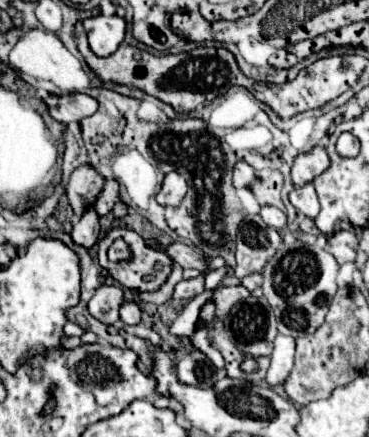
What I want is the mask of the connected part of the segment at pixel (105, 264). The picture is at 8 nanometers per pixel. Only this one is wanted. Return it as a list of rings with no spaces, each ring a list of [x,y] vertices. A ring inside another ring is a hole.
[[[113,229],[111,233],[107,233],[107,235],[99,241],[99,265],[101,265],[103,269],[107,269],[107,271],[111,273],[111,277],[121,283],[121,287],[127,287],[127,289],[131,289],[131,291],[135,291],[135,293],[141,293],[141,291],[157,291],[157,289],[167,281],[167,277],[171,275],[171,269],[173,269],[173,261],[171,261],[163,251],[157,251],[157,249],[149,247],[141,235],[137,235],[135,231],[129,231],[129,229]],[[115,239],[125,239],[125,243],[129,245],[129,249],[131,249],[131,259],[129,259],[129,261],[111,263],[111,261],[107,259],[107,249],[111,247],[111,243],[113,243]],[[155,261],[161,261],[161,263],[163,263],[163,271],[153,271],[153,263],[155,263]],[[147,275],[151,275],[151,277],[155,277],[155,279],[153,279],[153,281],[145,281]]]

